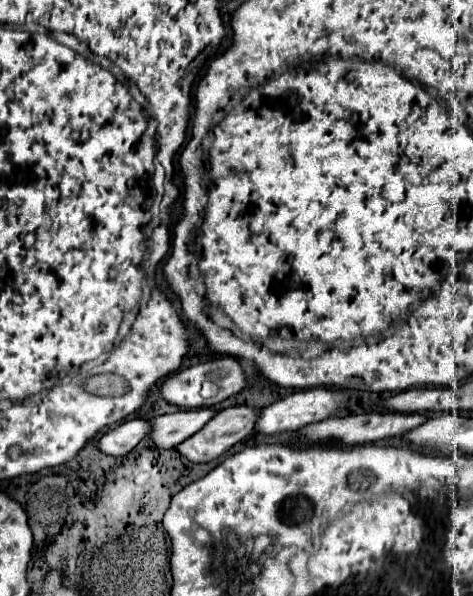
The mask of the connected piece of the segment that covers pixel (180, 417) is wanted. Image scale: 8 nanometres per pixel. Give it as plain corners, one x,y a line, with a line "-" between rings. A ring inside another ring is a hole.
199,408
199,410
181,410
175,414
157,416
153,420
151,440
157,446
175,448
177,444
185,442
195,432
199,432
215,414
217,410
213,408

